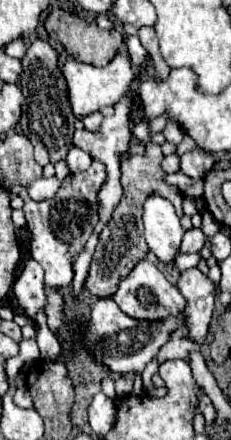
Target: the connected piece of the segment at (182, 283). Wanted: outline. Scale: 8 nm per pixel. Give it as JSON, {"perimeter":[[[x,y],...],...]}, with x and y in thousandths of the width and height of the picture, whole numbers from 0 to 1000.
{"perimeter":[[[827,609],[784,618],[766,655],[810,677],[801,714],[818,736],[818,764],[853,777],[879,777],[931,705],[922,641],[861,609]]]}

